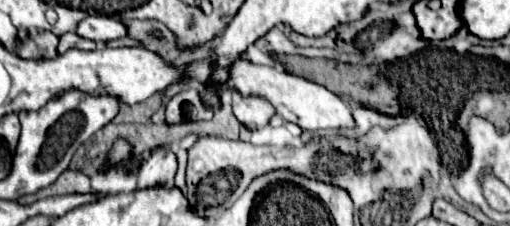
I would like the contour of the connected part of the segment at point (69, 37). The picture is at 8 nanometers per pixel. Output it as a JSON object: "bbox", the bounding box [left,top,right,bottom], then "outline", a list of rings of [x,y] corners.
{"bbox":[57,32,95,54],"outline":[[[75,32],[61,34],[61,36],[59,36],[59,46],[57,46],[57,52],[59,52],[59,54],[63,54],[63,52],[67,52],[69,48],[79,48],[79,50],[95,50],[95,42],[85,40],[85,38],[77,36]]]}

